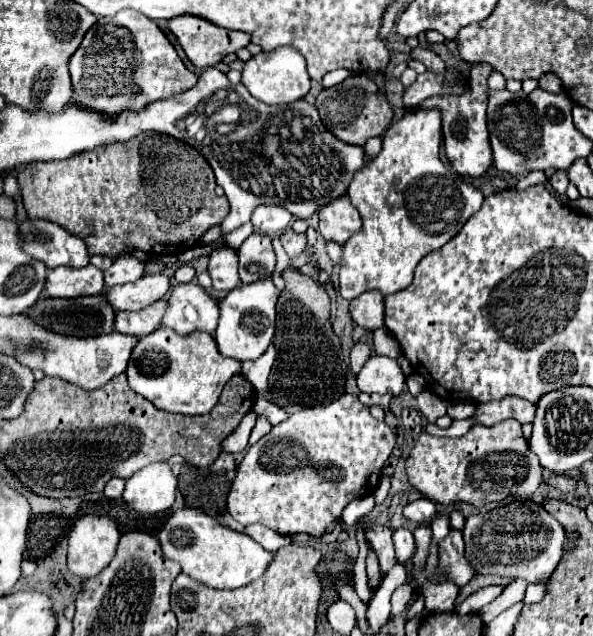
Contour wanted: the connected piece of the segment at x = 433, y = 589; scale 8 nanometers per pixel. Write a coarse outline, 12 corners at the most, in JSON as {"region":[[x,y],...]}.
{"region":[[424,583],[424,607],[428,611],[450,611],[456,603],[458,585]]}

